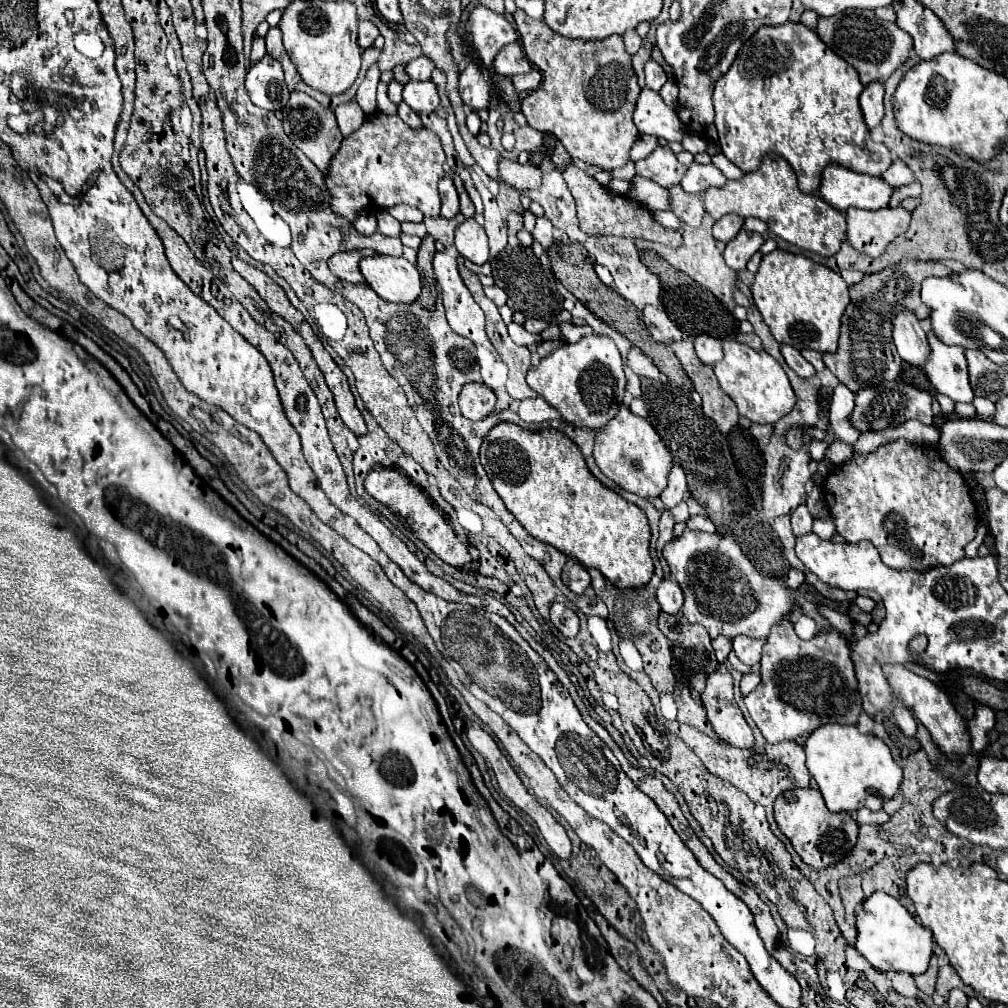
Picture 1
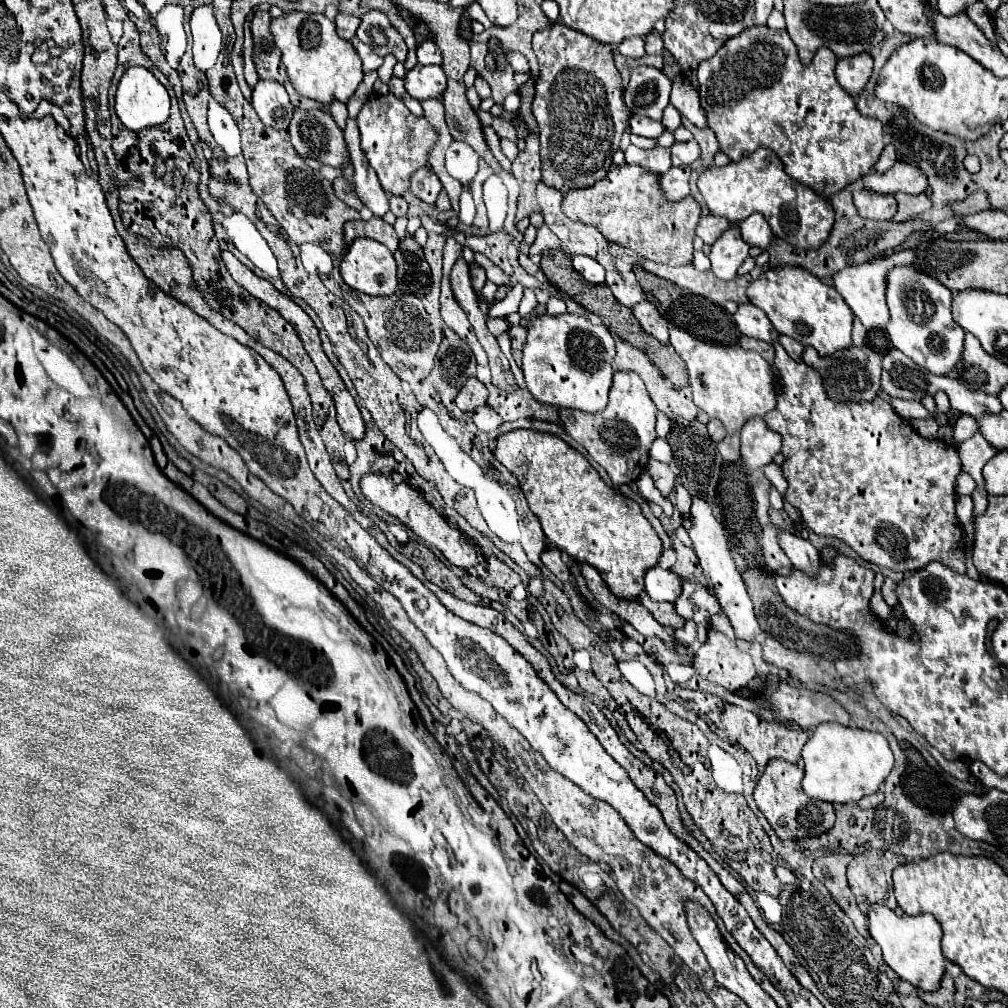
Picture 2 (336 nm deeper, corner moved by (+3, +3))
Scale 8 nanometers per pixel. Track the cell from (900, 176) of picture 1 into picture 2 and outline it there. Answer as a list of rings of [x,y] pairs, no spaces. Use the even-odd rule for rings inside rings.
[[[886,145],[882,151],[880,161],[874,165],[876,171],[886,171],[888,167],[892,167],[896,163],[896,153],[894,153],[894,145]]]

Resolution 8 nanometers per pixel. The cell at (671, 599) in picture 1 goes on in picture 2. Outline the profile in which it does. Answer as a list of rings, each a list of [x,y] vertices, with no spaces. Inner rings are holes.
[[[656,565],[646,573],[646,593],[652,601],[674,603],[682,593],[682,579],[672,571],[664,571]]]

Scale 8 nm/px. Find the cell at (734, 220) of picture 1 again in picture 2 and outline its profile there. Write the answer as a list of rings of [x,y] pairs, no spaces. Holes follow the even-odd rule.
[[[752,213],[748,219],[736,223],[736,227],[742,233],[742,239],[748,245],[758,245],[762,249],[768,249],[768,245],[772,243],[772,231],[768,227],[768,221],[760,215],[760,213]]]

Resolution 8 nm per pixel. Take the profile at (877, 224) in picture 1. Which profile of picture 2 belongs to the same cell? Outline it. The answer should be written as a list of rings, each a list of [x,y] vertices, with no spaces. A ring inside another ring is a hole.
[[[856,189],[854,205],[862,217],[872,221],[890,221],[896,215],[894,195],[878,195],[864,189]]]

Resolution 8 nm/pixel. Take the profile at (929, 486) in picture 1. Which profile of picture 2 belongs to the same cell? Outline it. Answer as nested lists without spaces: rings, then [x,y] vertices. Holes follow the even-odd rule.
[[[774,333],[774,341],[772,341],[774,349],[776,349],[776,367],[780,371],[780,381],[782,381],[782,391],[778,395],[778,405],[776,409],[772,409],[764,421],[768,423],[768,427],[776,433],[782,435],[784,443],[782,443],[782,455],[786,457],[786,463],[782,465],[784,469],[784,477],[788,479],[788,491],[786,491],[786,499],[800,511],[804,523],[816,533],[816,535],[830,535],[830,537],[838,537],[844,543],[848,543],[864,561],[868,563],[876,563],[882,567],[888,567],[892,571],[902,571],[902,573],[910,573],[910,571],[918,571],[922,567],[926,567],[932,561],[940,561],[952,569],[956,569],[958,573],[966,571],[964,565],[964,529],[956,519],[956,475],[962,471],[962,463],[958,459],[958,451],[956,447],[948,445],[946,441],[940,439],[924,439],[920,437],[908,421],[904,421],[890,405],[890,401],[882,395],[878,395],[874,401],[856,401],[856,403],[836,403],[832,401],[826,391],[824,391],[824,381],[820,379],[820,373],[814,371],[814,367],[808,367],[806,363],[796,363],[794,359],[790,359],[790,355],[786,353],[786,349],[780,345],[778,341],[778,333]]]

